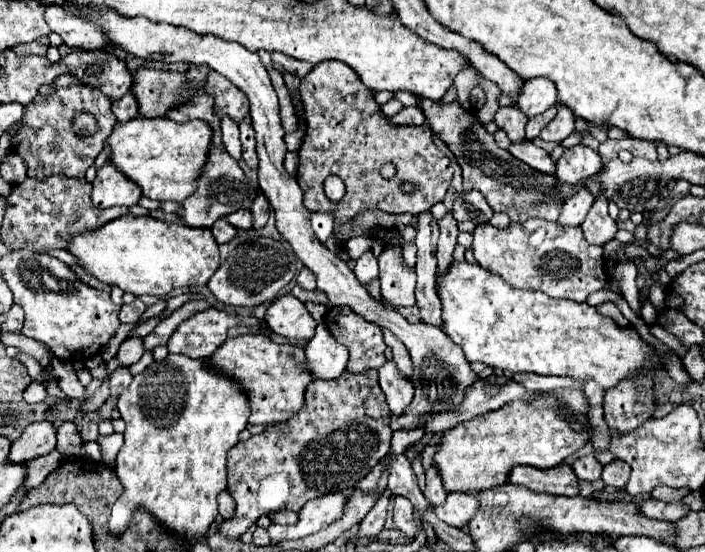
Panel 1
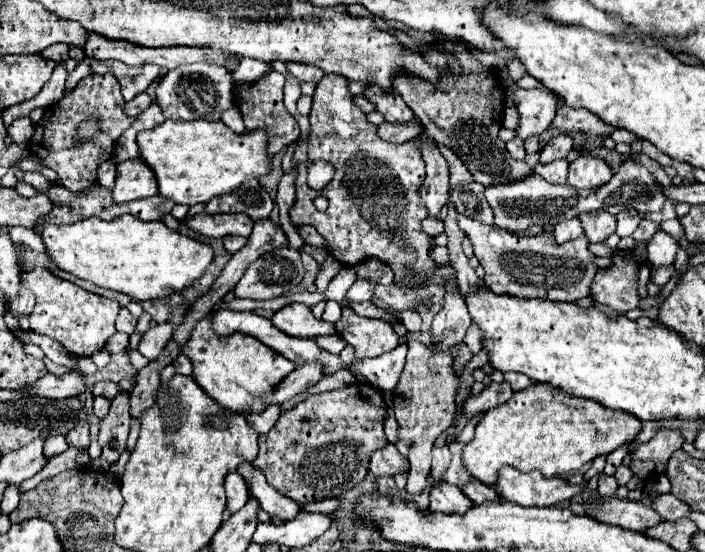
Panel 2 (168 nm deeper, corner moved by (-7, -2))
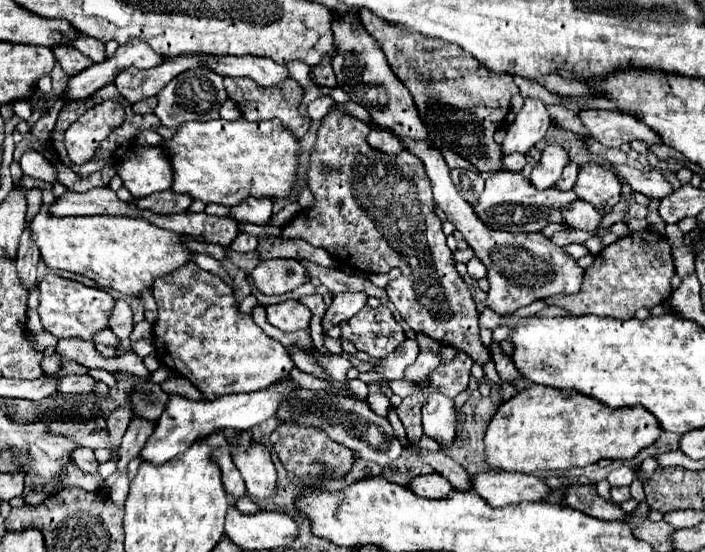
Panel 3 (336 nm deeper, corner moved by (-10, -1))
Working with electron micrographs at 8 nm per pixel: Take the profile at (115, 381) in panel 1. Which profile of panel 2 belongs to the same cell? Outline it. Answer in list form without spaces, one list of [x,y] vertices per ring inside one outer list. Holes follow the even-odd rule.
[[[96,382],[94,386],[92,386],[92,394],[94,396],[106,396],[108,400],[112,400],[116,394],[120,394],[122,390],[118,388],[118,384],[114,384],[114,382]]]

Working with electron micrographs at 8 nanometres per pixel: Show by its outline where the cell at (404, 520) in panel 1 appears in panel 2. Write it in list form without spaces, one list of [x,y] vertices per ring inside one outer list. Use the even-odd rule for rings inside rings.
[[[408,342],[408,358],[400,382],[394,390],[394,412],[398,420],[398,440],[396,448],[410,460],[410,474],[406,490],[410,494],[420,494],[426,486],[426,476],[430,474],[430,452],[434,440],[440,432],[452,426],[456,416],[456,394],[460,388],[458,374],[454,372],[454,350],[452,352],[432,352],[420,342]]]

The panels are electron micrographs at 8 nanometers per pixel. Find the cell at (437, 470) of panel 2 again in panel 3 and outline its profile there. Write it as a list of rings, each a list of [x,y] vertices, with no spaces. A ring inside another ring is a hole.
[[[433,393],[423,407],[423,429],[425,435],[435,439],[441,449],[449,447],[455,441],[457,415],[453,409],[453,399]]]

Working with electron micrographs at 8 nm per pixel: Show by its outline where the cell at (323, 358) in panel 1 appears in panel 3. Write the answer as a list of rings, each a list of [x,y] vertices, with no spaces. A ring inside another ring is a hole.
[[[287,377],[263,391],[253,391],[247,395],[223,395],[215,401],[189,401],[181,395],[171,395],[171,403],[167,403],[167,411],[163,411],[163,415],[159,417],[155,433],[147,439],[145,447],[141,449],[141,459],[151,461],[153,465],[163,465],[165,461],[171,461],[175,455],[187,451],[197,439],[205,435],[211,435],[223,429],[247,431],[271,419],[279,409],[279,405],[299,389],[301,389],[299,383]]]

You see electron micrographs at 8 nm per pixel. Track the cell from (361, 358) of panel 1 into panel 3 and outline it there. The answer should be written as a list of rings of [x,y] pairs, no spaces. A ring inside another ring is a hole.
[[[363,307],[357,315],[341,323],[341,337],[371,357],[387,357],[405,339],[405,331],[387,307]]]

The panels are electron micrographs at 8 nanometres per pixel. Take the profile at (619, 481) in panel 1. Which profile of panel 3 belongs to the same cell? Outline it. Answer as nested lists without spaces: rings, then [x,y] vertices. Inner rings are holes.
[[[627,465],[617,467],[617,469],[613,469],[613,471],[607,475],[607,481],[609,481],[611,485],[631,485],[633,479],[635,479],[635,471],[633,471],[631,467],[627,467]]]

